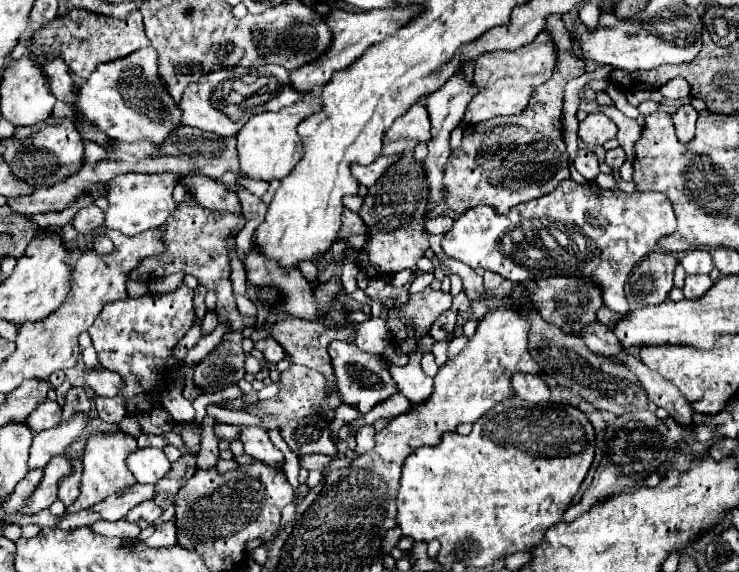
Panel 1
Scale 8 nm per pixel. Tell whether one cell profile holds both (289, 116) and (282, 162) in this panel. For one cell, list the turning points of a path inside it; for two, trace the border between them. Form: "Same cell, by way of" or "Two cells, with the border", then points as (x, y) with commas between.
Same cell, by way of (275, 140)

